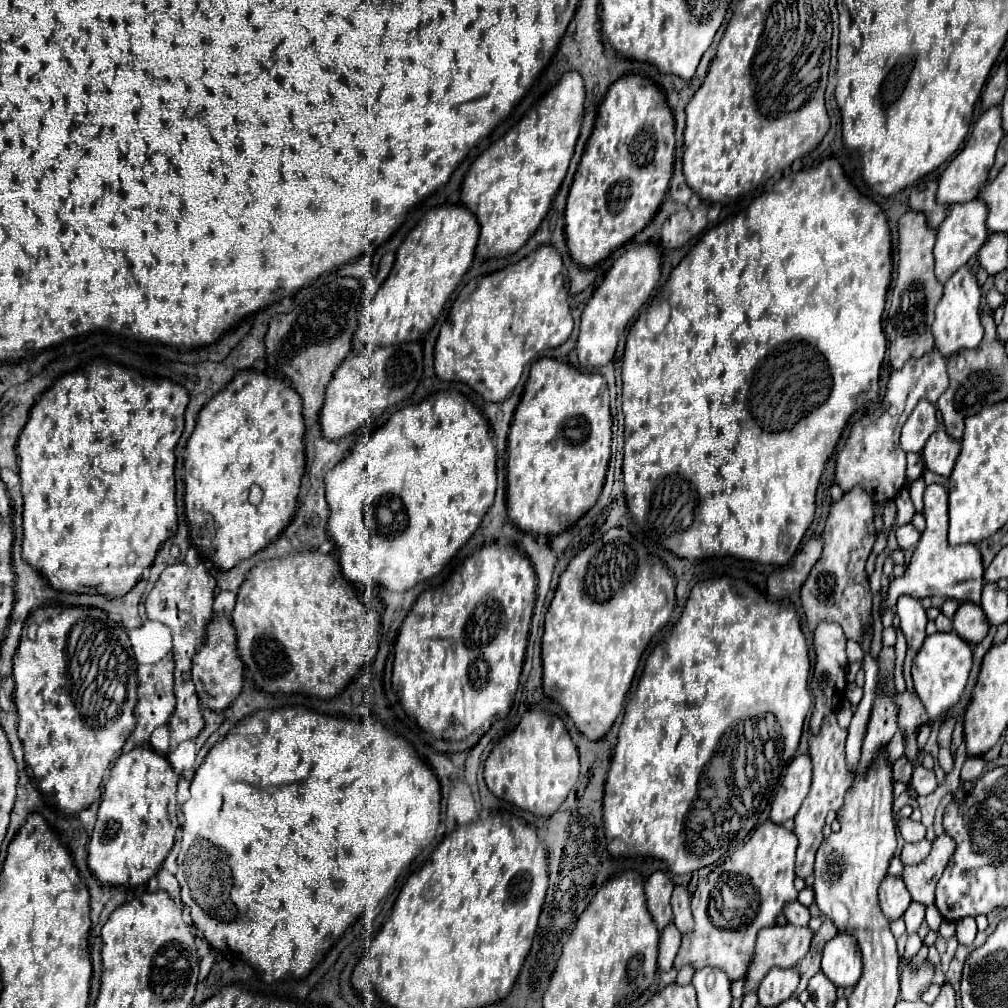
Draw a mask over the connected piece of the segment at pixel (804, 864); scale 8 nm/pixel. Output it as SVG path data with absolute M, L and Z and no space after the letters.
M829 714L823 720L821 732L817 736L809 738L809 756L813 762L813 782L811 782L811 790L807 794L807 798L803 800L797 816L795 816L795 836L799 838L799 846L797 846L797 866L795 872L801 878L807 878L813 874L813 862L815 862L815 854L817 848L823 842L823 826L825 826L825 816L831 810L839 810L843 804L843 796L849 790L851 782L853 782L853 774L845 768L845 738L847 738L847 730L841 728L835 720L835 714Z

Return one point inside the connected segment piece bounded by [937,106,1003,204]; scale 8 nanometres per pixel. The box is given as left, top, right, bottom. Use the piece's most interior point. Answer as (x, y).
(962, 180)

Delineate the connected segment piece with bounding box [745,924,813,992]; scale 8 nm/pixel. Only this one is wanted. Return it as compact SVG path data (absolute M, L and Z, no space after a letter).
M773 926L765 928L757 936L755 956L747 970L747 986L745 992L755 990L763 976L773 968L791 968L809 952L809 944L813 940L813 930L809 926Z

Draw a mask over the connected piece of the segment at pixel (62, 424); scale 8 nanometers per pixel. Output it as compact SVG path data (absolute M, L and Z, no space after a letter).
M95 358L95 360L91 360L87 366L83 366L83 368L75 370L75 372L65 374L65 376L61 376L59 380L55 380L55 384L53 384L49 390L45 390L43 396L41 396L41 400L31 408L29 424L25 424L25 428L23 428L21 436L19 436L19 442L17 442L19 476L23 478L23 486L21 486L21 492L23 492L23 558L25 558L31 566L35 566L37 570L41 570L41 572L47 576L47 582L49 582L55 590L81 592L83 588L91 588L91 586L93 586L93 590L89 590L89 592L107 594L107 596L123 596L123 594L127 594L127 592L139 582L143 568L153 562L153 558L155 558L159 546L161 546L167 538L173 538L173 536L175 536L175 532L177 532L177 508L175 508L175 446L177 446L177 442L179 442L179 438L181 438L181 434L183 434L183 428L185 428L185 418L183 418L183 414L185 414L187 404L189 404L189 394L187 394L187 390L185 390L181 384L171 382L171 380L167 380L167 378L147 378L147 376L141 376L139 372L135 372L133 368L119 366L119 364L115 364L115 362L109 362L107 358Z

